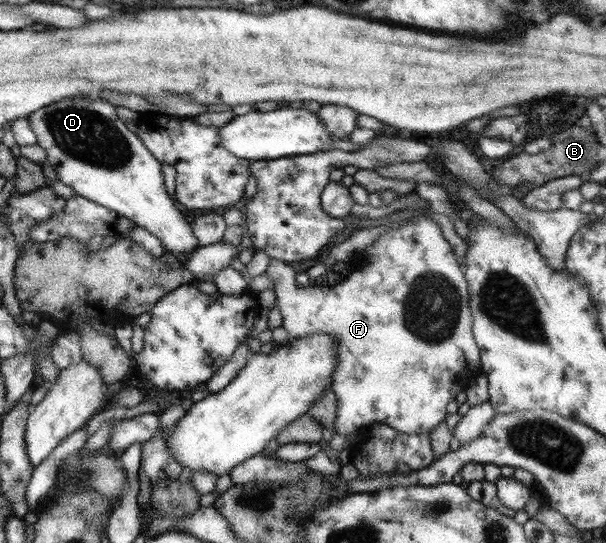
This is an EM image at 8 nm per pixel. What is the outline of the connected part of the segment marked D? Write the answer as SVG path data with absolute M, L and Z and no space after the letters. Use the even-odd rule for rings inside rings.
M84 97L64 98L38 109L33 114L28 114L26 118L38 137L37 144L46 151L47 161L56 171L58 179L64 185L72 187L76 196L107 207L119 213L121 218L128 218L136 225L144 227L160 239L166 252L176 256L190 257L194 250L200 247L197 237L194 237L186 211L170 198L164 187L162 164L151 155L148 148L144 146L144 142L134 132L128 130L126 124L118 118L116 106L101 98L93 100Z

